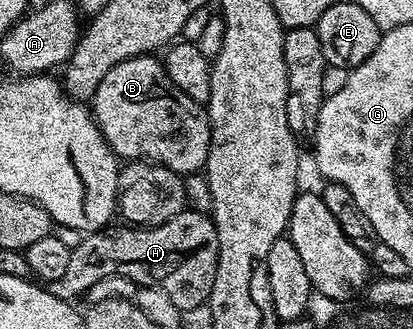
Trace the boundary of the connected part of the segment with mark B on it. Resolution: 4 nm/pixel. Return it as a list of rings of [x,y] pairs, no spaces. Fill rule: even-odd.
[[[158,56],[134,57],[125,63],[117,63],[117,67],[113,67],[109,75],[101,79],[89,108],[116,158],[128,162],[140,159],[154,161],[156,165],[169,167],[169,171],[180,175],[198,174],[207,164],[211,146],[211,118],[200,102],[189,99],[189,95],[185,95],[185,91],[181,91],[181,87],[169,79]]]

